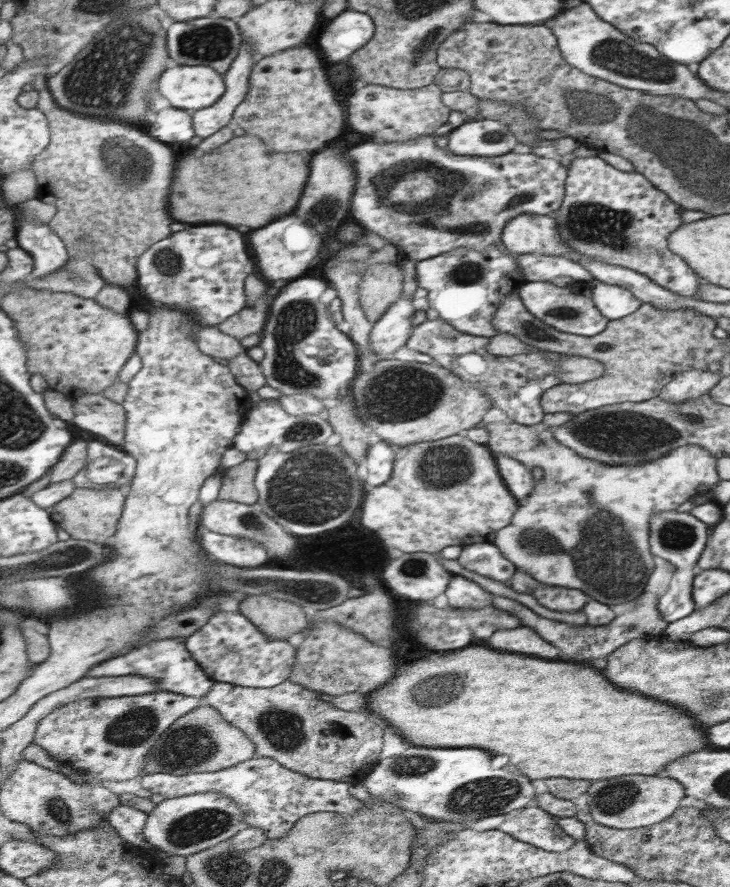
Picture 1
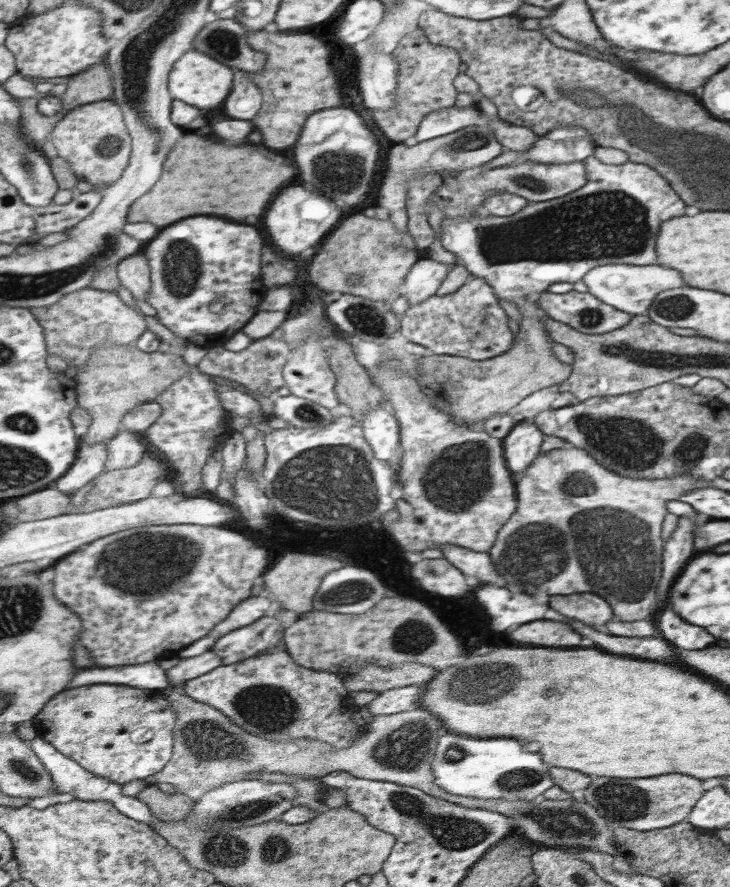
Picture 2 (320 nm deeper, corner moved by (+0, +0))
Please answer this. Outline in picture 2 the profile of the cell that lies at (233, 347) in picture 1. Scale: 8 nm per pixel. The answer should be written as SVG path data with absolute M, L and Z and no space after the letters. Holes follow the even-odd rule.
M143 251L124 258L119 264L118 275L122 285L137 300L148 302L151 292L151 267Z

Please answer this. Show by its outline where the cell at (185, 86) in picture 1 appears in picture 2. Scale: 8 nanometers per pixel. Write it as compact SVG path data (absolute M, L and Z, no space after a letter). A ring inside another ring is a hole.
M191 48L173 67L170 73L169 90L173 90L173 98L183 100L205 110L215 110L223 107L227 97L232 93L235 82L234 68L215 60L206 52Z

